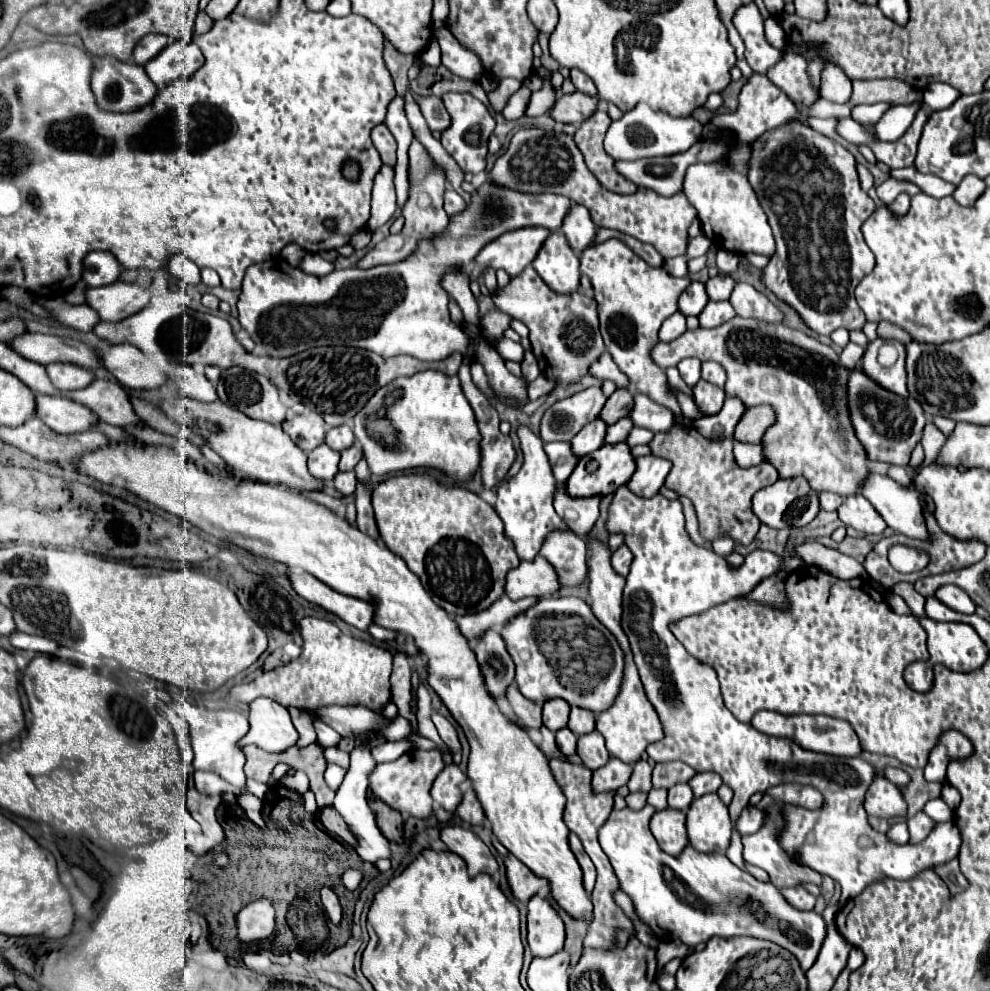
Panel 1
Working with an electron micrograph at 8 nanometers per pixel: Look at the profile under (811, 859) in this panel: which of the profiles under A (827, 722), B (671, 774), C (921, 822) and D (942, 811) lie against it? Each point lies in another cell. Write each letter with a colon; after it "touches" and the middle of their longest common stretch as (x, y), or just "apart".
A: touches (800, 745)
B: touches (679, 761)
C: touches (922, 839)
D: touches (944, 821)

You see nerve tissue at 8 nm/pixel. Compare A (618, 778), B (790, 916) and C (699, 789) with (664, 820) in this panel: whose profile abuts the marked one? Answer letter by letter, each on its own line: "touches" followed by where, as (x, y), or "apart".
A: apart
B: touches (659, 844)
C: apart

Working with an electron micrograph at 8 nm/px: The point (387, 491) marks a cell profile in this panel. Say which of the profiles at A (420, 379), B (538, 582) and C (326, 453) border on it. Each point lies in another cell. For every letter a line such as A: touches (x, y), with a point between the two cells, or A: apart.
A: touches (387, 475)
B: touches (505, 576)
C: apart

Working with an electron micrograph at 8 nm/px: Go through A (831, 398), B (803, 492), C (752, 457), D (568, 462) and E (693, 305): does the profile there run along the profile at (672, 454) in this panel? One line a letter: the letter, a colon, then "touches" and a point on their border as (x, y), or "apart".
A: touches (773, 467)
B: touches (754, 495)
C: touches (737, 462)
D: apart
E: apart

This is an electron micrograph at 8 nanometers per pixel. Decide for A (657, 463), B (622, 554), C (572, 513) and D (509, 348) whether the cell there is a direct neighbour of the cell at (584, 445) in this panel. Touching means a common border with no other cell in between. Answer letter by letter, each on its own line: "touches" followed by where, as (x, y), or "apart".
A: apart
B: apart
C: apart
D: apart

